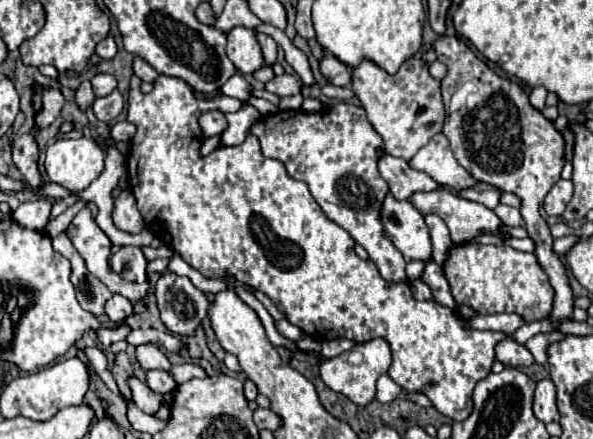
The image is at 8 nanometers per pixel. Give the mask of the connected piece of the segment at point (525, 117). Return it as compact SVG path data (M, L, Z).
M439 36L435 40L437 58L445 62L447 76L441 80L443 94L457 90L463 84L475 84L475 92L467 96L465 108L459 108L445 118L443 134L451 142L451 150L457 162L479 182L491 184L503 192L513 192L523 200L521 214L527 222L527 232L535 240L535 256L541 268L547 272L551 286L555 288L553 310L549 320L553 328L573 314L573 292L567 280L567 270L561 260L551 252L551 234L545 220L539 216L539 204L551 190L551 186L561 178L565 166L565 140L561 132L547 120L537 108L531 106L529 94L513 80L497 76L483 60L479 60L465 42L457 36Z

